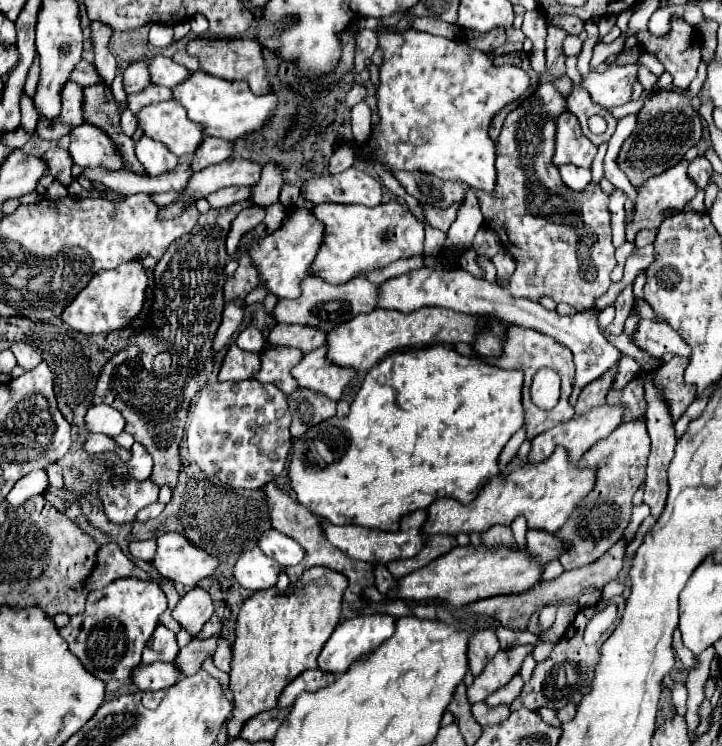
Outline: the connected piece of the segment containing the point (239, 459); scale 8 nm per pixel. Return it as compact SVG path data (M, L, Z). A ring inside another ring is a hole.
M245 379L237 383L207 383L197 397L187 425L191 459L211 477L231 487L261 489L281 475L291 455L291 413L287 397L271 383Z

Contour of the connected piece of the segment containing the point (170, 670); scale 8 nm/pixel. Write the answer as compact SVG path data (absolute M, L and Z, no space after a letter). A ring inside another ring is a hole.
M141 663L139 667L135 667L131 677L141 691L159 691L175 685L175 681L179 679L179 669L175 663Z

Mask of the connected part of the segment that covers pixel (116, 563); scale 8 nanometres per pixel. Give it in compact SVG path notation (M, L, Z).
M105 543L99 547L97 553L97 565L91 573L91 579L83 583L87 591L101 589L103 585L109 585L113 579L119 577L139 577L139 579L151 579L145 571L141 571L121 549L117 543Z

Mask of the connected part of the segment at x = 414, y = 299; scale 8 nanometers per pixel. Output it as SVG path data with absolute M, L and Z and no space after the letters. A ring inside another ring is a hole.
M425 265L421 269L387 279L385 283L379 285L377 307L397 309L401 313L411 313L421 307L445 307L445 309L453 309L457 313L467 313L467 315L489 315L489 317L497 317L503 321L511 321L513 325L541 331L571 349L571 353L575 357L575 367L577 367L577 375L575 375L575 383L573 383L575 387L585 387L591 381L599 379L607 369L617 365L617 361L621 359L621 351L615 349L597 327L597 315L601 313L601 309L593 307L589 311L575 313L573 317L561 317L561 315L557 315L557 311L547 311L537 301L515 299L515 297L511 297L511 293L507 293L507 289L499 289L497 283L477 279L471 273L467 273L465 269L437 271L437 269L431 269Z

